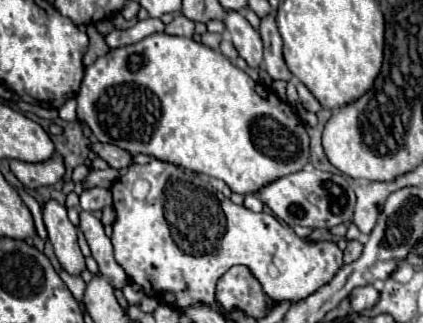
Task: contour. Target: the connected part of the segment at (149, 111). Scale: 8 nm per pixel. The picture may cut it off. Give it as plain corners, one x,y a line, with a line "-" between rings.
156,33
156,35
144,37
142,41
138,41
134,45
120,47
120,49
106,53
104,57
96,59
90,67
86,67
82,87
80,87
76,99
78,99
78,119
86,121
86,125
92,129
92,133
98,141
118,145
120,149
124,149
132,155
144,153
144,155
156,157
160,161
168,161
168,163
180,165
184,169
190,169
194,173
202,173
202,175
220,179
232,189
232,193
240,193
240,195
256,193
256,191
260,191
262,187
270,185
272,181
276,181
280,177
302,171
310,163
310,137
306,133
306,127
298,119
296,111
292,109
292,105
282,101
272,89
256,83
242,69
238,69
234,63
230,63
220,51
214,51
214,49
202,45
202,43
196,43
194,39
188,39
188,37
172,37
172,35
166,35
166,33

